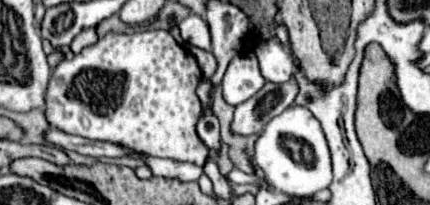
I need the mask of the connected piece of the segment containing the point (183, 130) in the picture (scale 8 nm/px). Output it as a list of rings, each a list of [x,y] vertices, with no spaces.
[[[166,30],[106,34],[96,44],[76,54],[72,60],[62,60],[58,66],[52,68],[44,98],[44,114],[52,128],[68,134],[120,144],[150,156],[204,166],[204,162],[208,160],[208,148],[196,134],[196,122],[202,114],[202,106],[196,96],[196,86],[200,84],[200,78],[202,72],[196,58],[188,50],[184,50]]]

